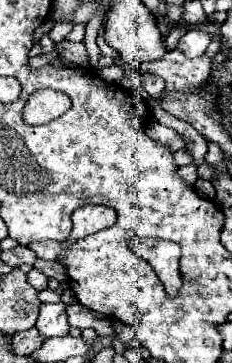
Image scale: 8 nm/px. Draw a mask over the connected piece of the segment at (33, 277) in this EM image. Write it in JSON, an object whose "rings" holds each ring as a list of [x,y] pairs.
{"rings":[[[32,269],[28,273],[28,283],[36,289],[36,291],[44,291],[48,287],[48,277],[44,273],[40,273],[38,269]]]}

